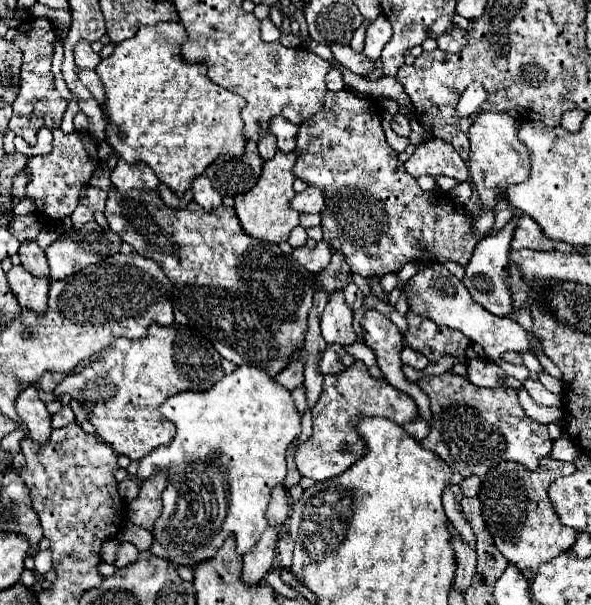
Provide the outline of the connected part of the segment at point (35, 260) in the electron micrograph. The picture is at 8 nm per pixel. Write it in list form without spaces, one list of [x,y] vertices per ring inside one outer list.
[[[25,240],[19,248],[19,258],[21,264],[25,264],[25,268],[29,268],[35,276],[49,276],[49,266],[45,260],[45,252],[39,248],[39,244],[35,240]]]

